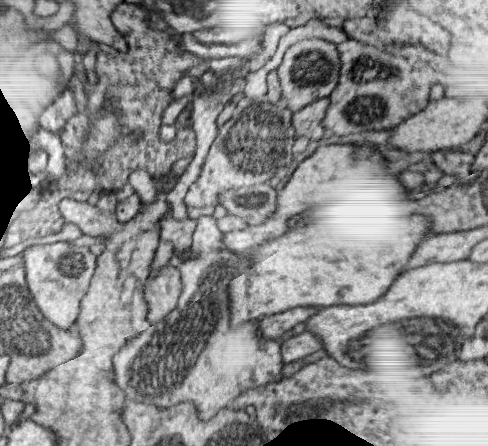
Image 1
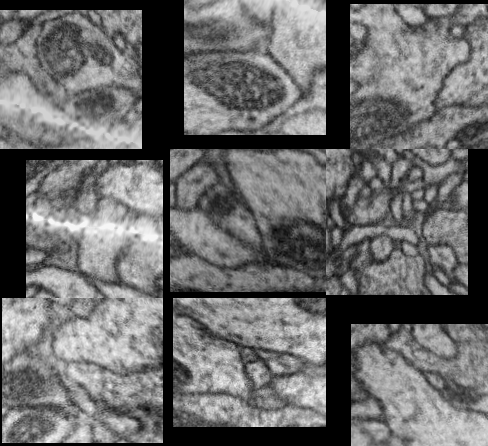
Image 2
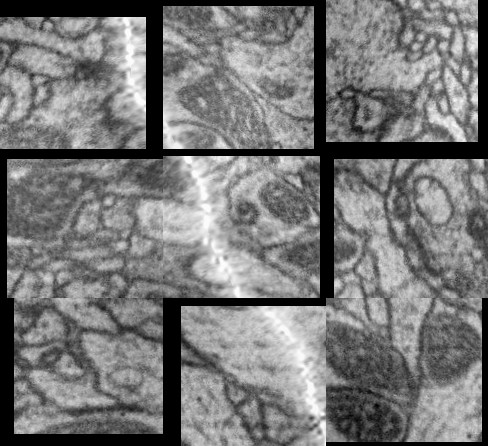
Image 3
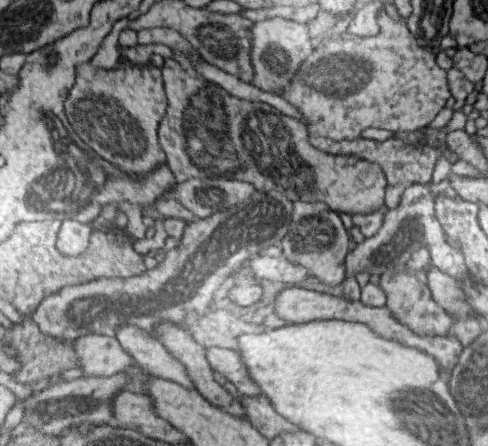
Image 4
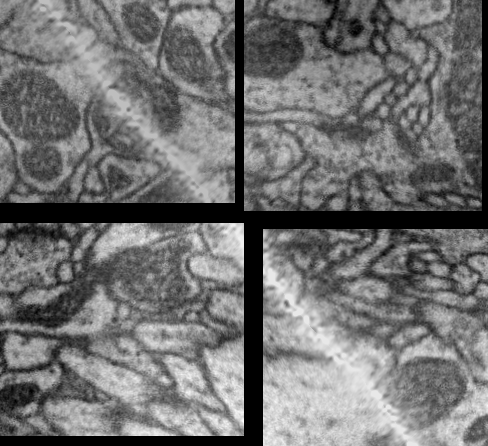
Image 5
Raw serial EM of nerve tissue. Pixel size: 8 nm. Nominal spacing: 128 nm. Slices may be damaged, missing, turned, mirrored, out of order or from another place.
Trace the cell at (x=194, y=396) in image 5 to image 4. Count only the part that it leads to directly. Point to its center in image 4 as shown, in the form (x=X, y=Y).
(x=227, y=362)

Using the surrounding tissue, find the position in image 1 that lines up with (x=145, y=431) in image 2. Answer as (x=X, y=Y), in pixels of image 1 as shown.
(x=234, y=98)

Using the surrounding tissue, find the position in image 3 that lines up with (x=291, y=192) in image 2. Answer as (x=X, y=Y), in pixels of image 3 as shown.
(x=110, y=346)

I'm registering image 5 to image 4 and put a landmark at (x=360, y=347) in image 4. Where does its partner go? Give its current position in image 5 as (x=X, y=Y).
(x=304, y=375)

